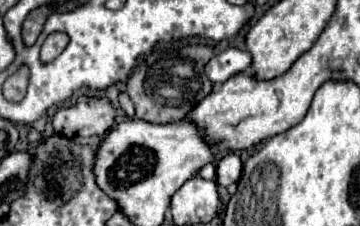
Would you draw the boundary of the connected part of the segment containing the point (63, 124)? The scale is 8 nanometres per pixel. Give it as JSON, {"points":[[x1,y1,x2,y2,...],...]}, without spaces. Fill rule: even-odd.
{"points":[[80,96,76,104,58,108,52,126,54,132,66,138,104,136,116,118,116,108,106,96]]}

